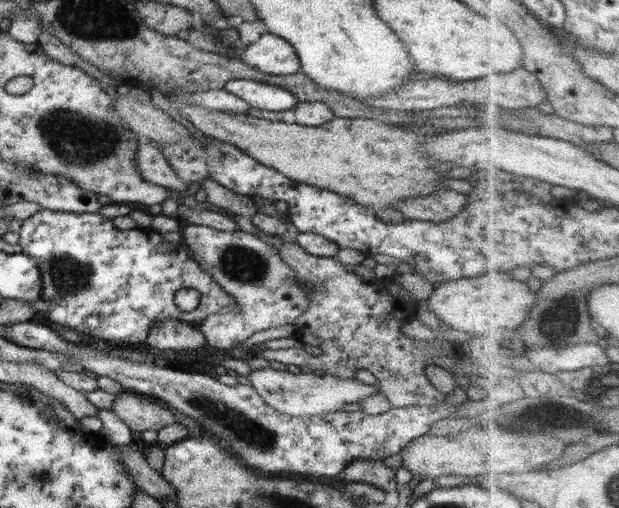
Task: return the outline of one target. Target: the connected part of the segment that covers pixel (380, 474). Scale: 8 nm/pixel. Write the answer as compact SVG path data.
M353 460L343 472L340 479L347 484L365 482L377 486L386 492L397 491L396 470L386 466L381 460Z

